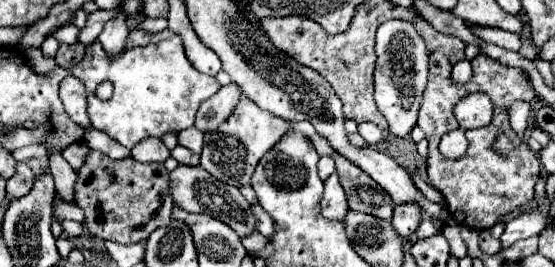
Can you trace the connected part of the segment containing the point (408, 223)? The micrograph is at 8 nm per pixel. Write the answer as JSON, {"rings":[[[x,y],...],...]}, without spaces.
{"rings":[[[411,202],[411,204],[397,204],[395,206],[391,224],[393,224],[393,228],[397,230],[399,236],[403,236],[403,238],[411,236],[417,230],[419,222],[421,222],[421,208],[419,208],[419,204]]]}

